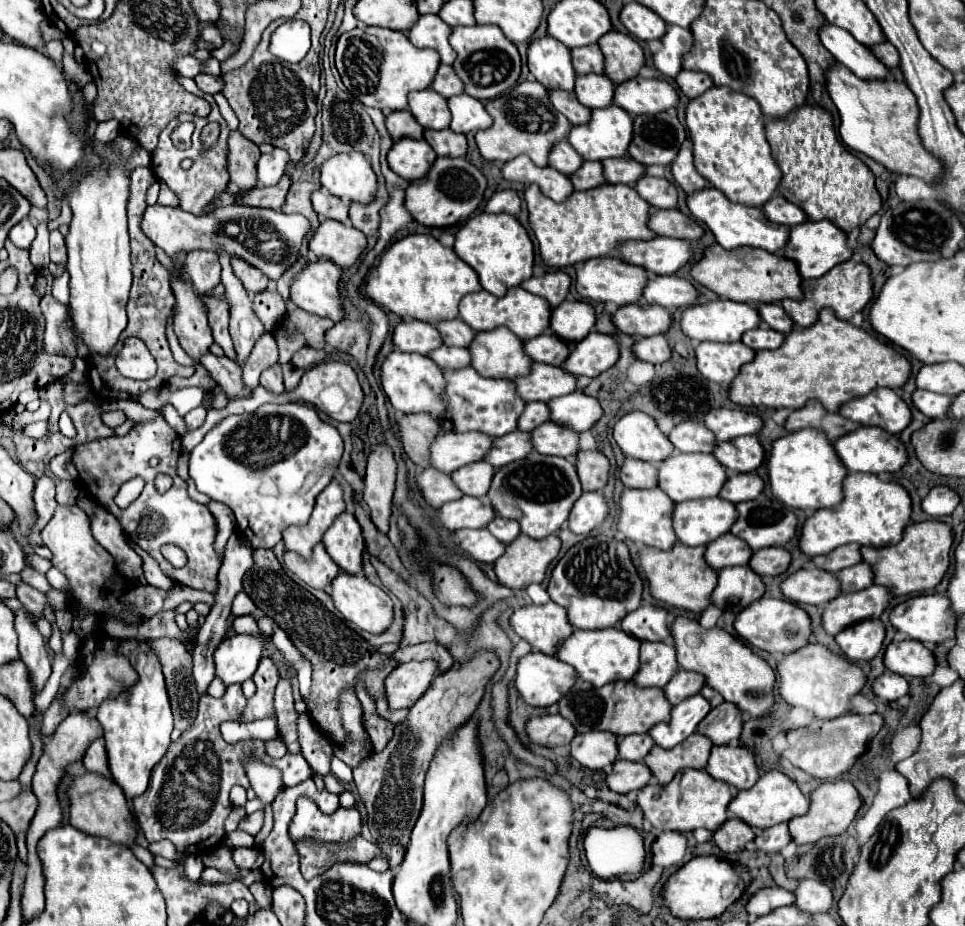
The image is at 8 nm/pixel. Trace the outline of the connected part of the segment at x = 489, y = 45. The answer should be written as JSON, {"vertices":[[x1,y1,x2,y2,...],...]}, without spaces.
{"vertices":[[456,26,452,28,450,44,458,54,452,68,464,82,464,92,478,100,498,98,520,78,520,54,498,26]]}

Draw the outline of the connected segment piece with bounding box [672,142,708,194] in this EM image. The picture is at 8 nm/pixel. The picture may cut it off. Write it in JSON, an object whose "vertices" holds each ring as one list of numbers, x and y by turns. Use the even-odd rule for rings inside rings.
{"vertices":[[684,142,684,146,680,148,676,160,672,162,672,174,674,174,674,180,682,186,682,190,686,194,694,192,694,190,702,190,708,182,696,172,694,168,694,162,692,162,692,148,690,148,690,142]]}

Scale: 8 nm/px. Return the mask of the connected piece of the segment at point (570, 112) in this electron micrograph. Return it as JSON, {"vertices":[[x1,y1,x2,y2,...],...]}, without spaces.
{"vertices":[[560,88,550,90,550,102,572,124,586,124,590,120,590,110,578,102,574,92,566,92,566,90,560,90]]}

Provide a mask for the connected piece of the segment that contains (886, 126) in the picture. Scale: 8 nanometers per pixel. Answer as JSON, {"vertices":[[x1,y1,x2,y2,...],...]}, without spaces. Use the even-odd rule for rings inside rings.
{"vertices":[[838,62,832,64,824,76,826,90,840,114,840,138,848,148,874,158,890,172,916,176,928,184,934,182,938,162,934,162,934,158,922,150,922,142,918,142,918,104,906,84,896,82,894,78,890,82,862,80]]}

